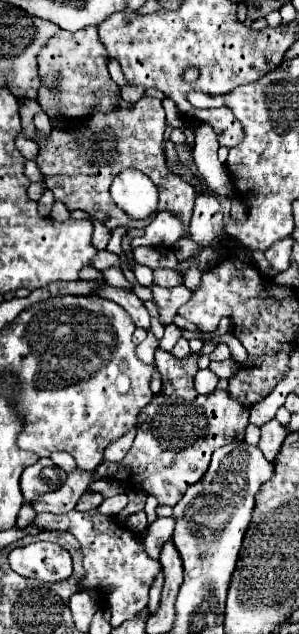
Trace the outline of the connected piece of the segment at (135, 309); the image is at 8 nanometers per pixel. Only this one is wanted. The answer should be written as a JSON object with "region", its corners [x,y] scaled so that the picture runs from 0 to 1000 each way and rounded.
{"region":[[[355,448],[348,454],[328,454],[314,464],[334,467],[334,470],[355,470],[355,473],[375,473],[375,476],[401,479],[448,502],[455,514],[488,517],[488,521],[502,517],[502,495],[482,486],[475,473],[441,457],[408,457],[408,454],[381,454],[381,451]]]}

